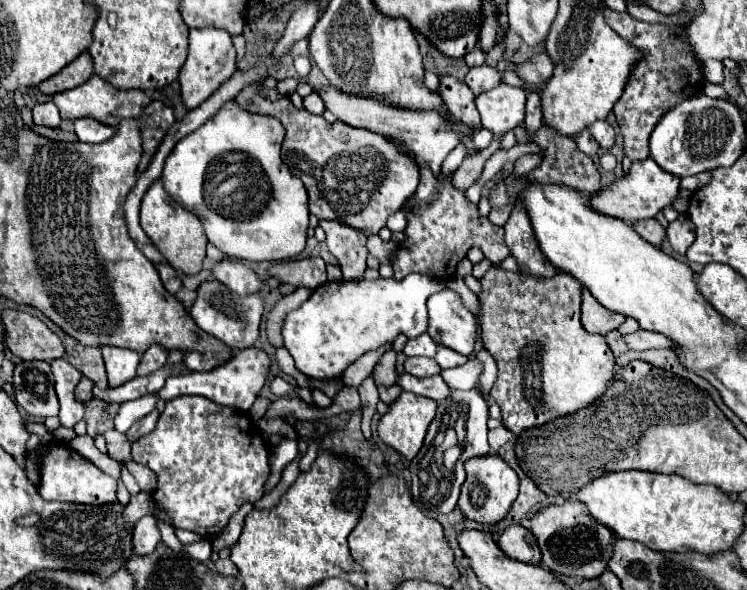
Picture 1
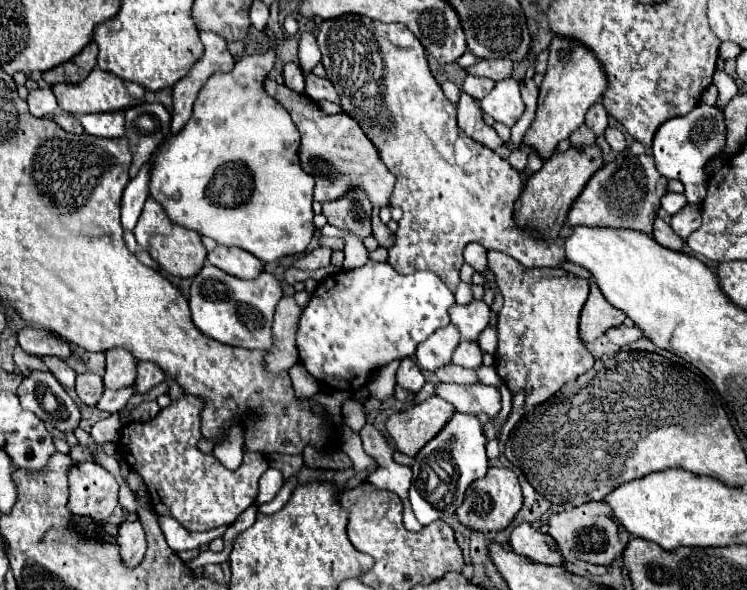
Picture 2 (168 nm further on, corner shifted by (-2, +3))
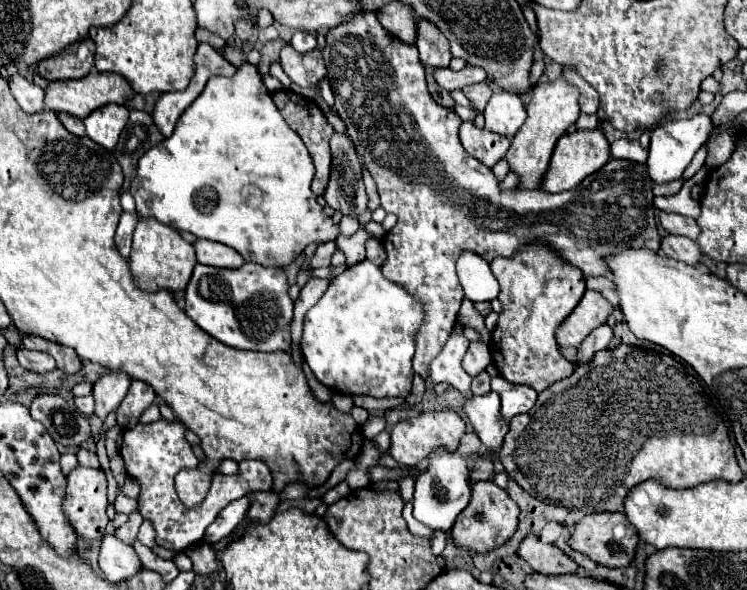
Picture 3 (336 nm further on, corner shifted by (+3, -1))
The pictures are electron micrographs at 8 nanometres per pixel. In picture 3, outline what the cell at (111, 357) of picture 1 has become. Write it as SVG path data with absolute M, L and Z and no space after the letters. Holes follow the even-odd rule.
M109 370L93 384L95 398L95 414L105 420L111 410L117 410L129 392L131 378L123 370Z

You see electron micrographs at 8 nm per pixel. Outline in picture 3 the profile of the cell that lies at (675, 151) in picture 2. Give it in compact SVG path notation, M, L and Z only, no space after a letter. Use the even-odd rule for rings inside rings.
M695 114L693 118L687 118L687 120L669 120L669 122L655 126L653 136L651 136L651 146L649 146L649 158L647 158L649 178L655 184L681 178L683 170L689 166L695 152L707 142L711 130L713 130L713 124L707 114Z

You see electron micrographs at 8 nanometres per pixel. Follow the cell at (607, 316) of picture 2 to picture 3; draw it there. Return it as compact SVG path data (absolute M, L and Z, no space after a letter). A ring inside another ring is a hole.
M587 290L577 308L565 318L565 324L557 330L559 346L579 346L591 330L605 324L613 314L613 304L595 290Z

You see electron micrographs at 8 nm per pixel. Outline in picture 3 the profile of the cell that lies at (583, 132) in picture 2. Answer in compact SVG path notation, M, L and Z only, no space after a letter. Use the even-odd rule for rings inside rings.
M581 114L577 120L577 130L595 130L599 126L599 118L597 116L589 116L589 114Z

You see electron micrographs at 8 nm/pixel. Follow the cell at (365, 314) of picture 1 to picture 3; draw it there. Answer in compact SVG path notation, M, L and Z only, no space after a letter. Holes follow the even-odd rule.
M363 260L333 278L327 292L305 314L303 358L317 380L333 392L405 398L411 390L411 360L423 318L425 310L419 300L385 280L377 264Z

